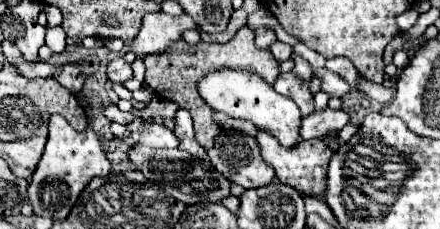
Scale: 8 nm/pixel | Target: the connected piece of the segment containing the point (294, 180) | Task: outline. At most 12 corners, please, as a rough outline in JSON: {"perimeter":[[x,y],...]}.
{"perimeter":[[259,131],[263,161],[281,183],[321,199],[333,149],[325,139],[285,149]]}

